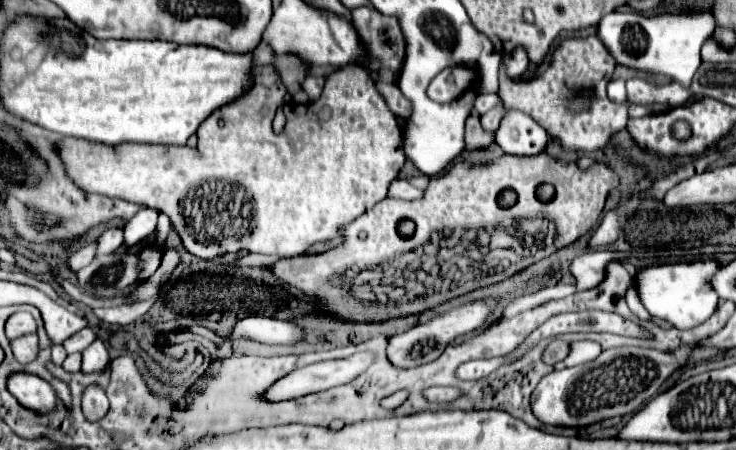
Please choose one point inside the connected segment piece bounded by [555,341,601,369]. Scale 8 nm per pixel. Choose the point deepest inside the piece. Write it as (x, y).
(582, 352)

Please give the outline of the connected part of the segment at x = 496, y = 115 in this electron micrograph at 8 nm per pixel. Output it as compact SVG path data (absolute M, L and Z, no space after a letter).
M501 103L501 105L493 107L491 111L487 111L487 113L481 117L481 125L483 125L485 129L489 129L489 131L495 131L495 129L499 127L501 119L503 119L503 113L505 113L505 109L503 109L503 103Z

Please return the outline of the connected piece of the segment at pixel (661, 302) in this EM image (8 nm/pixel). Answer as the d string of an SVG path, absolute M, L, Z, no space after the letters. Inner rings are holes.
M691 261L677 265L657 265L637 273L635 287L639 287L641 303L659 319L671 321L677 329L691 329L701 325L717 307L717 293L711 285L717 273L717 261Z

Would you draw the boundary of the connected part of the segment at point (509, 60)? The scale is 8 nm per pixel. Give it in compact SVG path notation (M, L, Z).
M515 47L511 53L502 52L501 56L509 79L521 79L521 75L529 69L529 57L525 47Z

